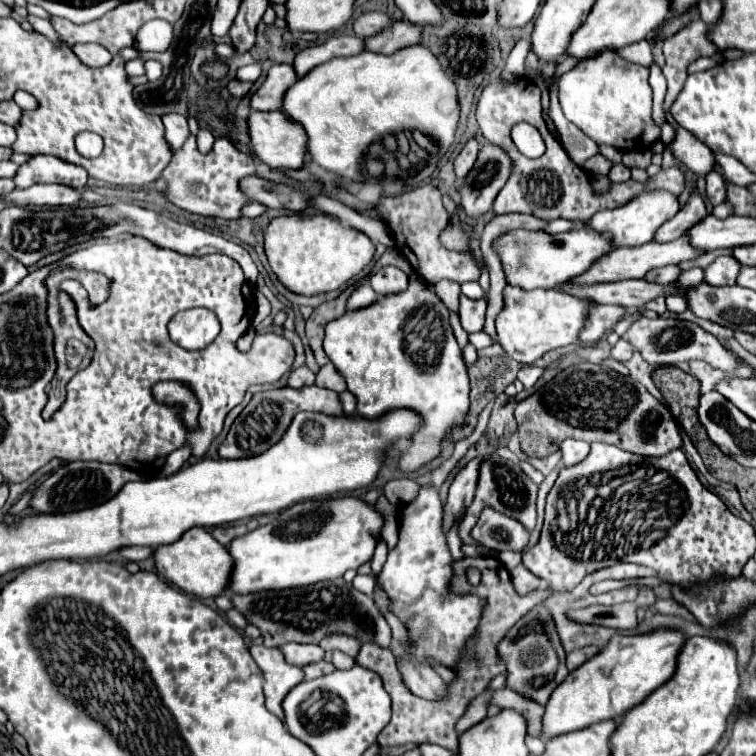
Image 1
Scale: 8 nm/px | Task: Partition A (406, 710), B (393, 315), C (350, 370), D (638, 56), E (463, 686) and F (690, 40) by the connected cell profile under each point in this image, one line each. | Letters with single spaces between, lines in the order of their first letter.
A E
B C
D
F

